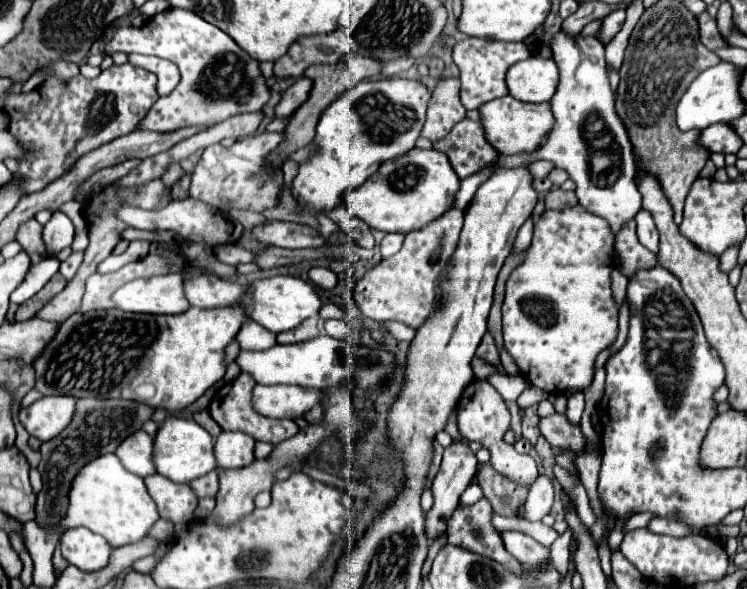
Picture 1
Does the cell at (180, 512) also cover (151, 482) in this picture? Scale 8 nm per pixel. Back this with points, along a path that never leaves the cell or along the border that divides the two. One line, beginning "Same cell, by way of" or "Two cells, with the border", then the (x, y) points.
Same cell, by way of (177, 505)

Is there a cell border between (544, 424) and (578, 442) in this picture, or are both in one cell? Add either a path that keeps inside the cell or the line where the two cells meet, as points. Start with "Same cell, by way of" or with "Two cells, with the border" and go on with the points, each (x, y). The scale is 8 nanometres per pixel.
Same cell, by way of (558, 438)

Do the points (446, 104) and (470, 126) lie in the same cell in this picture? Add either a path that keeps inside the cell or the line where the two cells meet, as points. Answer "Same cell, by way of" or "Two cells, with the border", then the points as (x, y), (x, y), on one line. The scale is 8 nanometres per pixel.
Two cells, with the border (434, 144), (443, 139), (443, 137), (446, 137), (451, 132), (451, 129), (465, 118), (468, 110)

